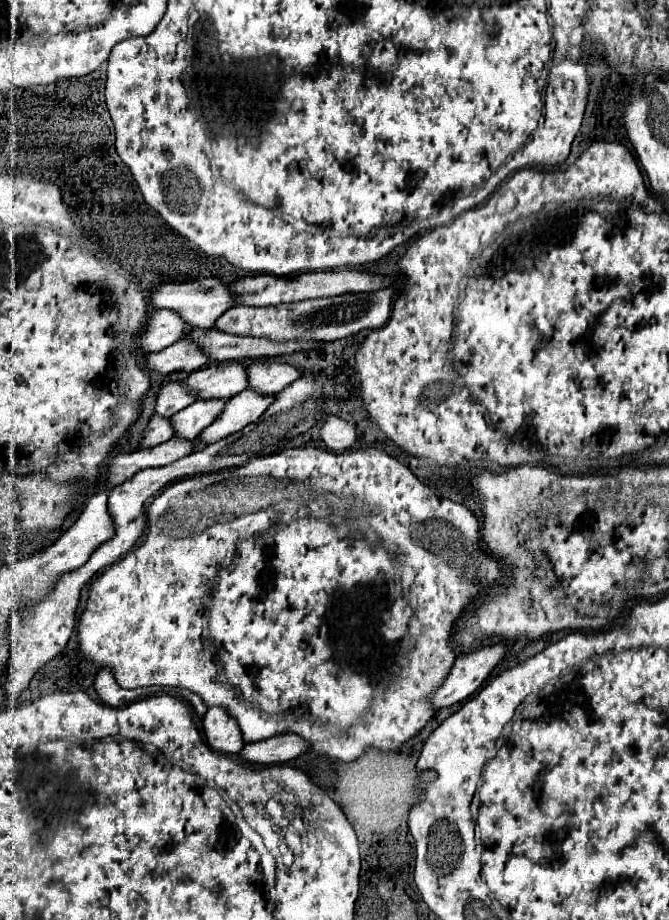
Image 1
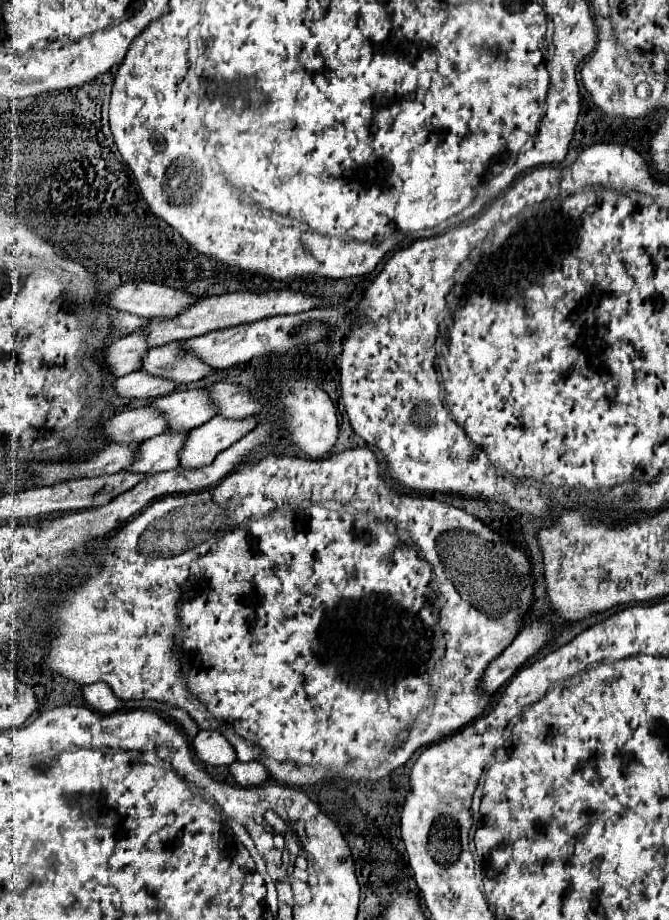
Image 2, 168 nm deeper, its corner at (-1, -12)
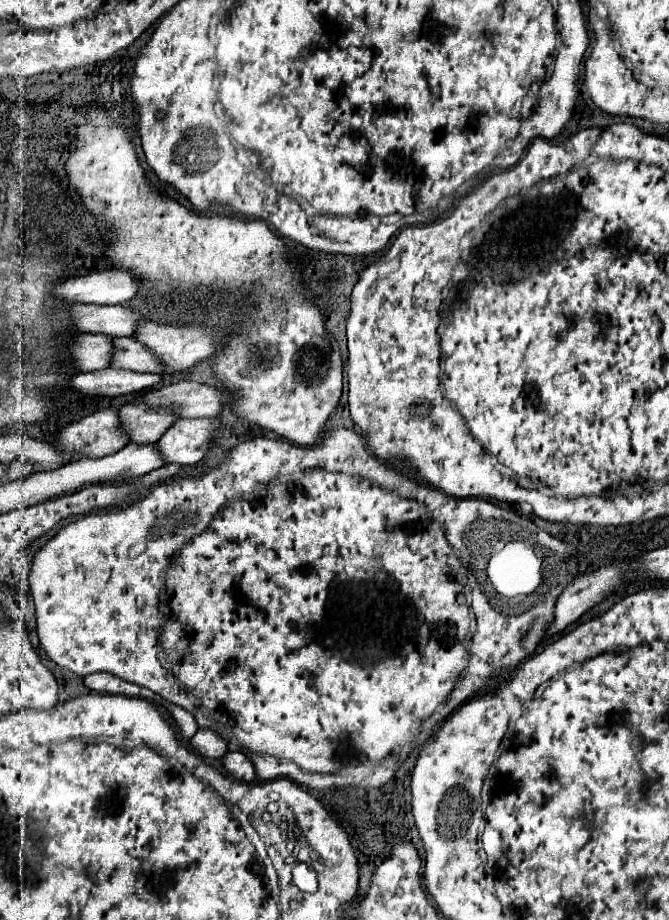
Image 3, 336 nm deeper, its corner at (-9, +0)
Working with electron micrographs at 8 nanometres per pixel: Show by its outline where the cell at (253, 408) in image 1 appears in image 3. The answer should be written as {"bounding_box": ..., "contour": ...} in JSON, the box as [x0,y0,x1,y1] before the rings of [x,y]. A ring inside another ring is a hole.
{"bounding_box":[155,418,217,466],"contour":[[[197,418],[197,420],[177,420],[171,424],[167,432],[155,442],[159,452],[163,452],[165,466],[193,466],[197,464],[211,446],[211,436],[217,430],[217,422],[213,418]]]}

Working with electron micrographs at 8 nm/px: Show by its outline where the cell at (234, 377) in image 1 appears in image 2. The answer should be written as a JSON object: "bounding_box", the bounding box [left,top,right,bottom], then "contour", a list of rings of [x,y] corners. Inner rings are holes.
{"bounding_box":[151,388,219,432],"contour":[[[205,388],[177,390],[157,398],[151,406],[165,414],[171,424],[169,432],[189,432],[219,414],[219,408],[215,408],[215,402]]]}

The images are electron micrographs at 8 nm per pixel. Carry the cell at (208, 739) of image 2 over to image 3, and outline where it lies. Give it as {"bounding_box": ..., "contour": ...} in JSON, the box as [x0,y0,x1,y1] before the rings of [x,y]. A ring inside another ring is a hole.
{"bounding_box":[189,730,227,760],"contour":[[[197,730],[197,734],[189,740],[189,744],[203,758],[215,758],[215,760],[219,760],[227,752],[225,740],[219,738],[213,730]]]}

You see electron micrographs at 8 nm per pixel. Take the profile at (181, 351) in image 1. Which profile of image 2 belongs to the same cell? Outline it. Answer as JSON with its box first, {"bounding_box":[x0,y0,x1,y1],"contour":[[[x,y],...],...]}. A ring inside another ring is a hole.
{"bounding_box":[115,370,177,398],"contour":[[[145,370],[131,372],[123,378],[117,378],[117,382],[115,382],[117,394],[121,394],[125,398],[159,398],[159,396],[173,392],[175,388],[177,388],[175,382],[171,382],[167,378],[151,376]]]}

